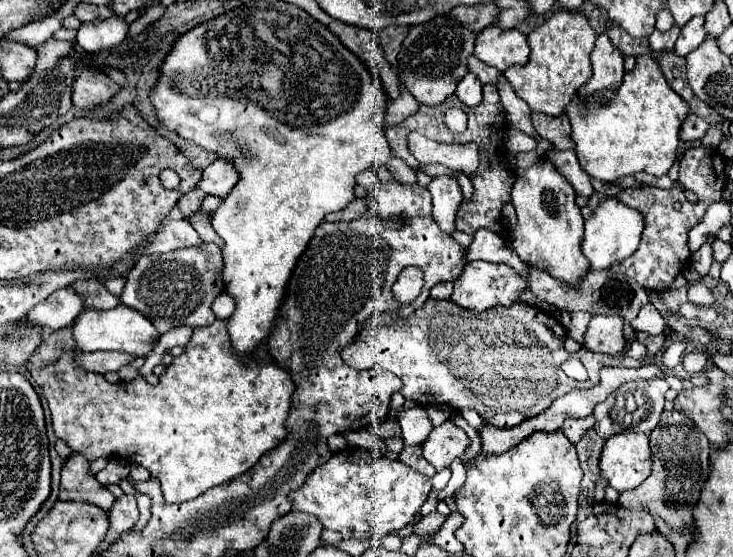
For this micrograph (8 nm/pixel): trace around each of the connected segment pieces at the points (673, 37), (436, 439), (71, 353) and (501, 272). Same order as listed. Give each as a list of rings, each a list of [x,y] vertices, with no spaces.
[[[673,25],[669,31],[665,31],[665,33],[661,33],[661,31],[653,31],[651,33],[651,37],[649,37],[649,43],[651,43],[651,49],[653,51],[673,51],[673,47],[675,47],[675,41],[677,41],[677,37],[679,37],[679,33],[681,33],[681,29],[679,29],[679,25]]]
[[[445,421],[439,427],[433,427],[427,441],[423,443],[423,457],[437,469],[451,467],[451,463],[461,457],[469,447],[469,437],[453,421]]]
[[[221,319],[207,327],[193,329],[193,337],[187,343],[185,353],[173,359],[159,377],[159,385],[149,385],[143,377],[137,377],[135,381],[109,383],[103,375],[85,371],[75,363],[75,347],[67,349],[63,357],[59,357],[57,367],[33,369],[31,377],[47,397],[57,439],[63,439],[87,461],[121,457],[149,469],[151,475],[161,481],[167,503],[195,499],[207,489],[243,475],[263,453],[279,447],[287,435],[285,419],[295,391],[289,373],[275,363],[267,353],[267,347],[259,347],[251,359],[239,359],[231,349],[227,321]]]
[[[473,261],[463,267],[461,275],[453,281],[453,295],[451,299],[473,311],[485,311],[493,305],[505,305],[509,307],[511,303],[517,303],[519,293],[525,289],[525,281],[521,275],[517,275],[515,269],[503,263],[489,263],[489,261]]]

